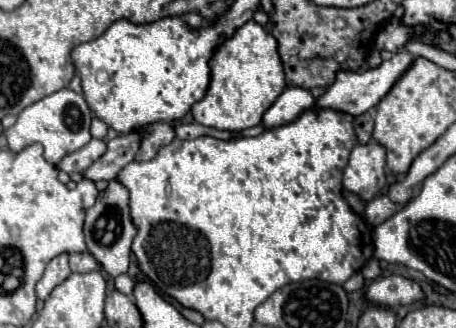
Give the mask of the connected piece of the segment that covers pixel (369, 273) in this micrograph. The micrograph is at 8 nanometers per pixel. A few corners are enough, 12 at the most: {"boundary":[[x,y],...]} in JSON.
{"boundary":[[373,257],[361,269],[366,281],[379,277],[379,261]]}

